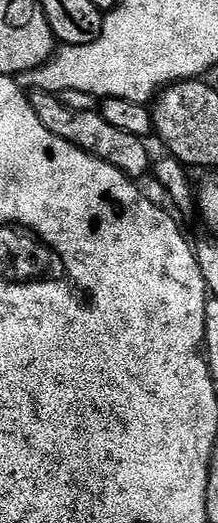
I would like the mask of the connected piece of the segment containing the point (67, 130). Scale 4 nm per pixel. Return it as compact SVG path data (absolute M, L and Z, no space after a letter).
M31 91L28 98L36 117L40 117L40 125L44 125L48 133L56 133L56 137L84 149L84 153L100 161L108 161L108 165L120 169L120 173L132 180L142 181L146 174L151 174L152 158L150 159L150 151L146 148L147 140L132 137L132 133L124 133L124 129L114 128L109 121L104 121L101 110L81 112L68 109L61 104L59 96L43 91Z

